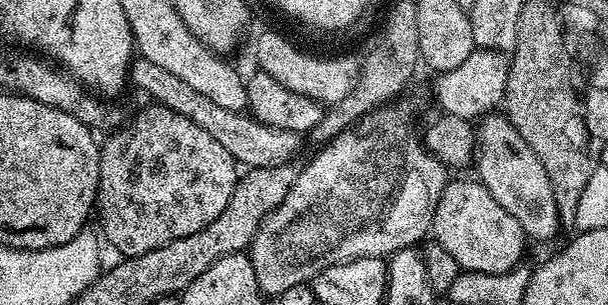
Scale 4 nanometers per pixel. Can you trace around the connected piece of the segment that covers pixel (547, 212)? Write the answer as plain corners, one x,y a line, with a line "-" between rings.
488,114
478,121
477,164
478,160
479,183
487,187
489,194
493,194
493,198
497,198
497,202
517,218
517,222
521,222
527,237
532,241
551,240
561,231
557,202
553,198
545,166
541,166
541,158
533,154
529,142
517,134
506,115

